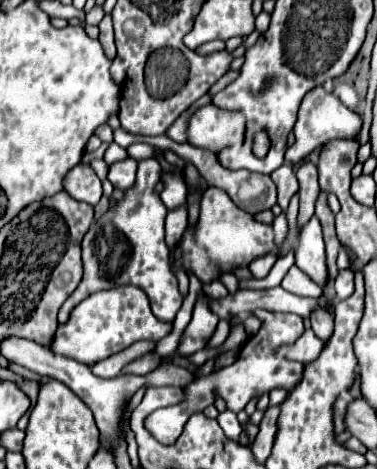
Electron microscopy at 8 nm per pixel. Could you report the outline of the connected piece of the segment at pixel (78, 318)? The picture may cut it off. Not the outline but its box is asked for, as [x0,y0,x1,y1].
[51,285,173,366]

